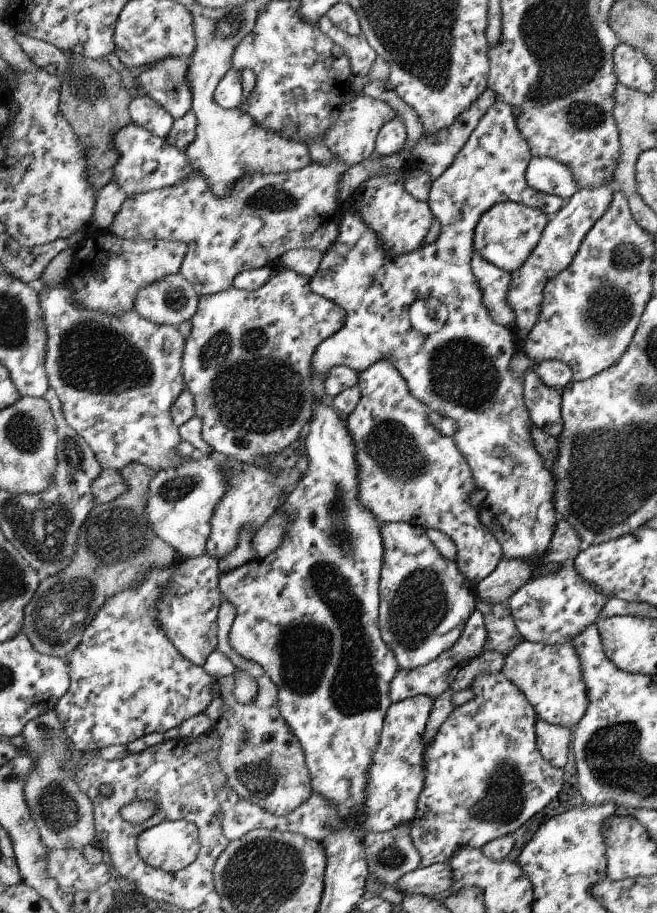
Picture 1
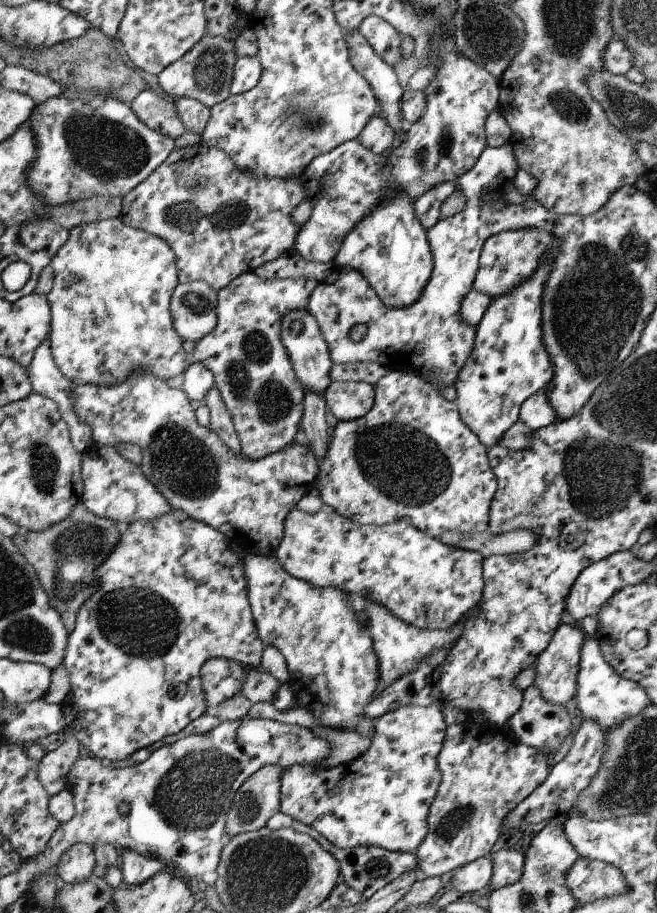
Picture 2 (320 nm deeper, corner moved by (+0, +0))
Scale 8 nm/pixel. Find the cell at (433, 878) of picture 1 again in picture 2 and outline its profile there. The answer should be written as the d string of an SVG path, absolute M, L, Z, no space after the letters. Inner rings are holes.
M479 857L469 861L445 877L445 886L462 893L477 892L489 884L493 874L493 858Z

